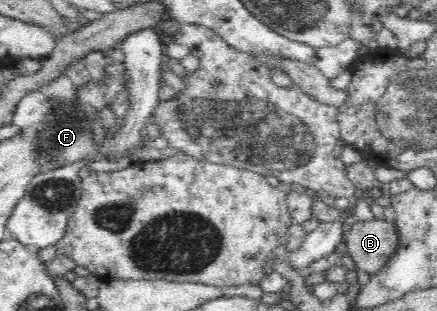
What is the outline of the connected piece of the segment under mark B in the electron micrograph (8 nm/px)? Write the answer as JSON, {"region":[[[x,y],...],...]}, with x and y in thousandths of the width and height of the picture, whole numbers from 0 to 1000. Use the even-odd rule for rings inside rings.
{"region":[[[835,701],[805,711],[789,746],[783,794],[810,836],[812,862],[840,881],[863,881],[913,785],[904,714]]]}

